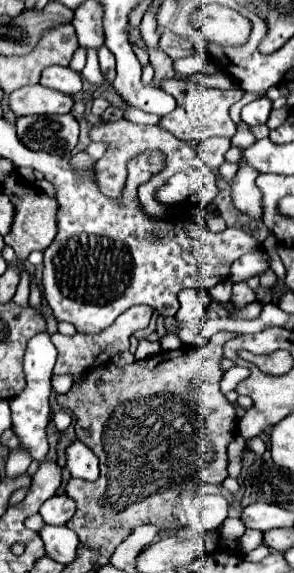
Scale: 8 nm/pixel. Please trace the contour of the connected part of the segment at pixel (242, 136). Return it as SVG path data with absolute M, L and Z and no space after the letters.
M241 124L241 126L237 128L237 134L231 138L231 144L233 144L233 146L237 146L237 148L251 146L253 142L255 142L255 138L249 134L249 130L247 130L247 126L245 126L245 124Z

